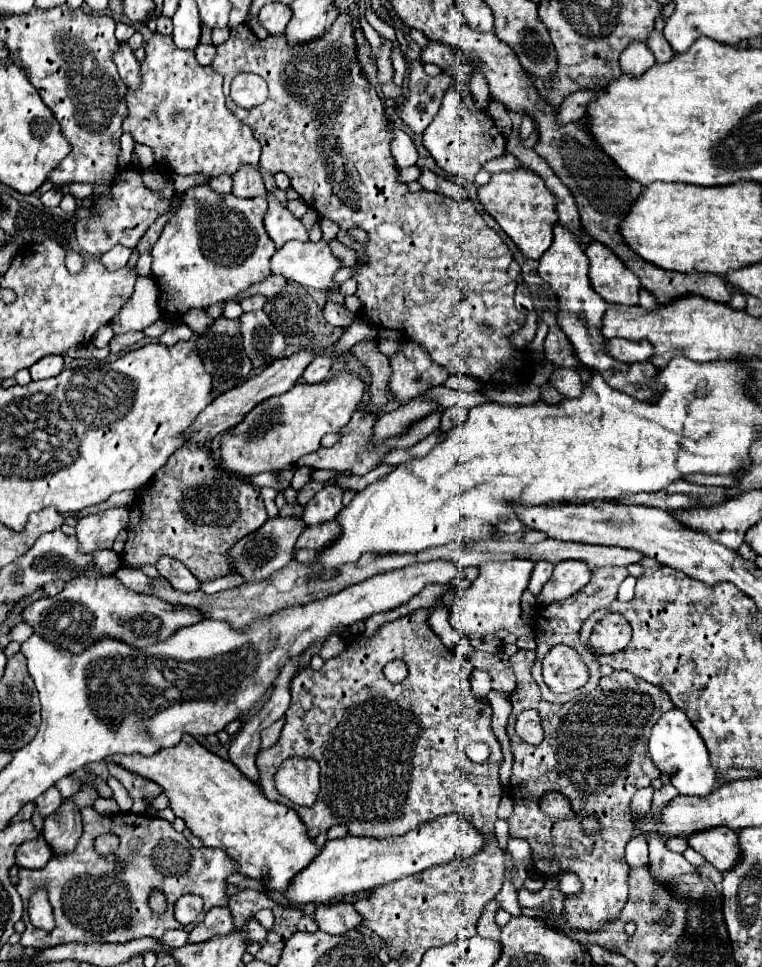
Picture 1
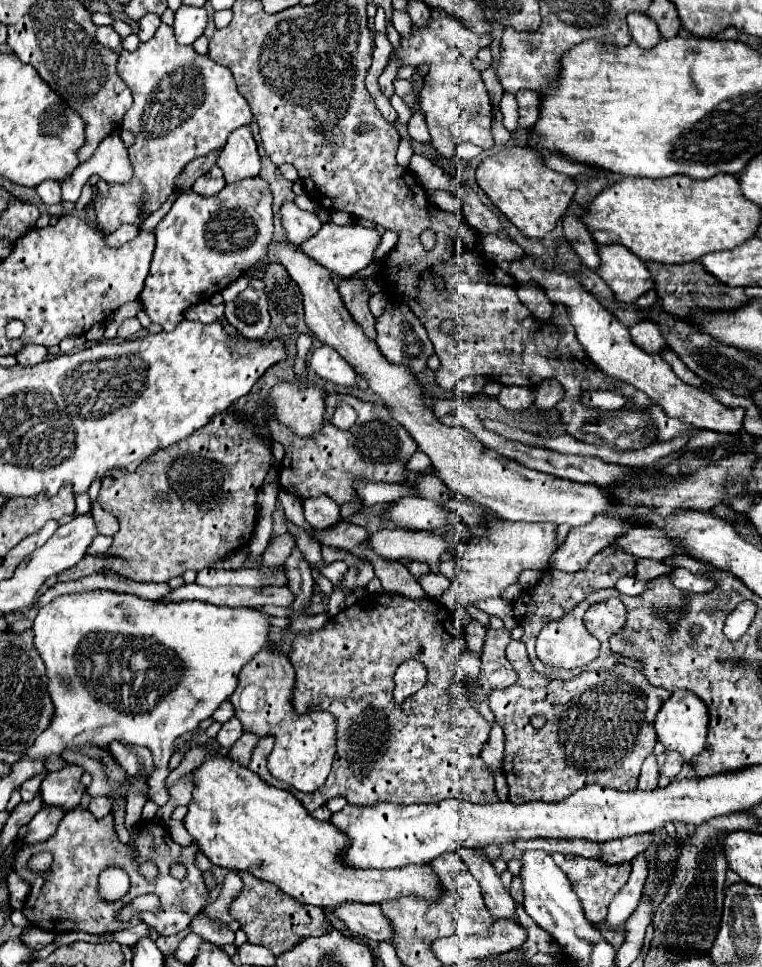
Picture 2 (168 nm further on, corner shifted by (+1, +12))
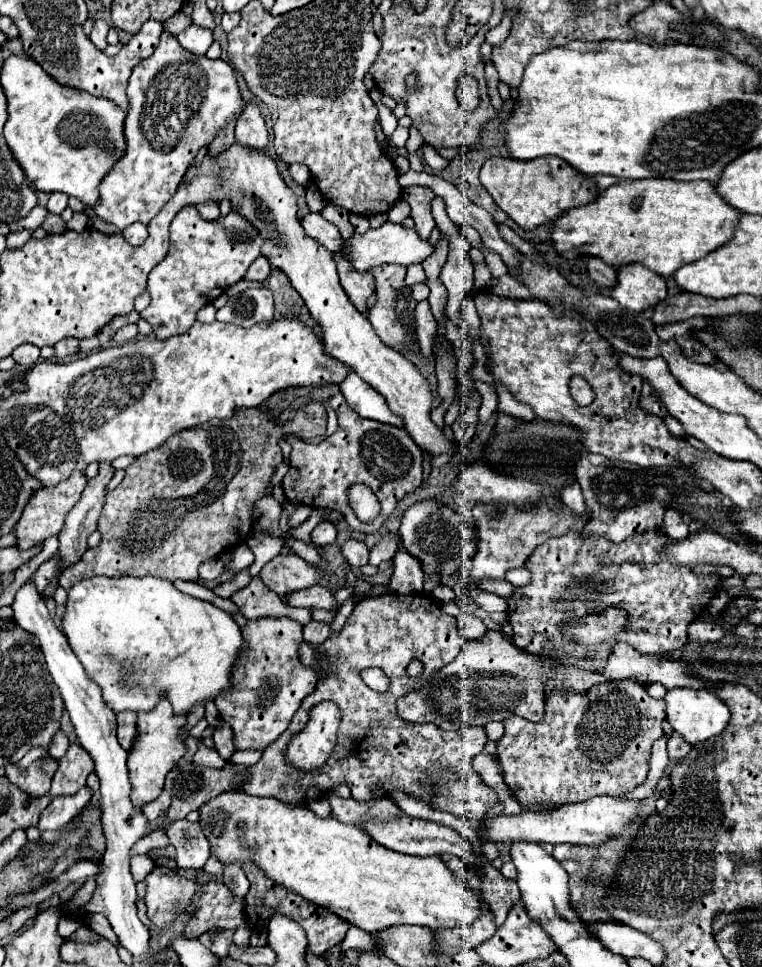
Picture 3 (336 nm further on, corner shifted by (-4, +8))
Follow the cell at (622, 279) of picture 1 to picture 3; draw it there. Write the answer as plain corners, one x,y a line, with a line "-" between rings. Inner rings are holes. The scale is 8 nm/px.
634,263
618,269
618,285
612,291
612,297
630,311
642,313
656,307
668,295
666,281
650,271
648,267

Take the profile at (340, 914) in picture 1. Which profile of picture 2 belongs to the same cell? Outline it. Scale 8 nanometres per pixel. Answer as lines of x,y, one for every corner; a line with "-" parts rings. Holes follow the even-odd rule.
341,903
333,909
335,917
345,923
345,927
351,933
365,935
375,941
387,941
391,939
391,925
383,917
381,909
377,905
367,903

